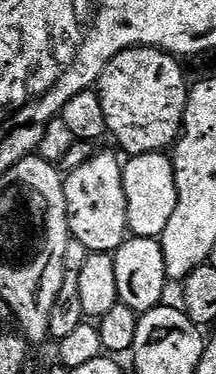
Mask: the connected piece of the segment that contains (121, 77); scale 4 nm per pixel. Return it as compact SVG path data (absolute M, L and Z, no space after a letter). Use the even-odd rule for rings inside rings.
M130 47L124 51L119 51L117 57L113 57L113 61L109 61L109 65L98 72L99 87L97 86L97 94L101 101L101 109L105 113L105 125L107 126L110 138L115 138L127 150L126 154L128 156L148 155L154 151L163 153L168 149L174 148L179 137L179 132L183 129L183 114L185 113L189 90L189 82L187 83L186 77L183 76L183 67L179 63L182 62L176 56L169 55L167 52L159 50L158 47Z

